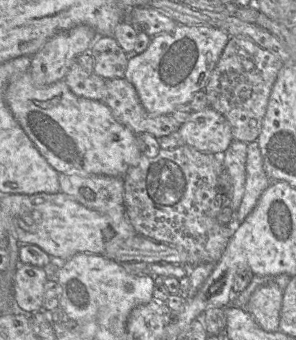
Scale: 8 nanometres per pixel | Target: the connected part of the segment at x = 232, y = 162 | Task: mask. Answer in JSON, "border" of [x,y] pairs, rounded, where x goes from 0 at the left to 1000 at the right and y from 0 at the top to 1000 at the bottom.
{"border":[[[787,412],[770,438],[743,456],[757,500],[784,532],[784,574],[770,600],[791,626],[804,621],[828,565],[834,429],[828,418]]]}

